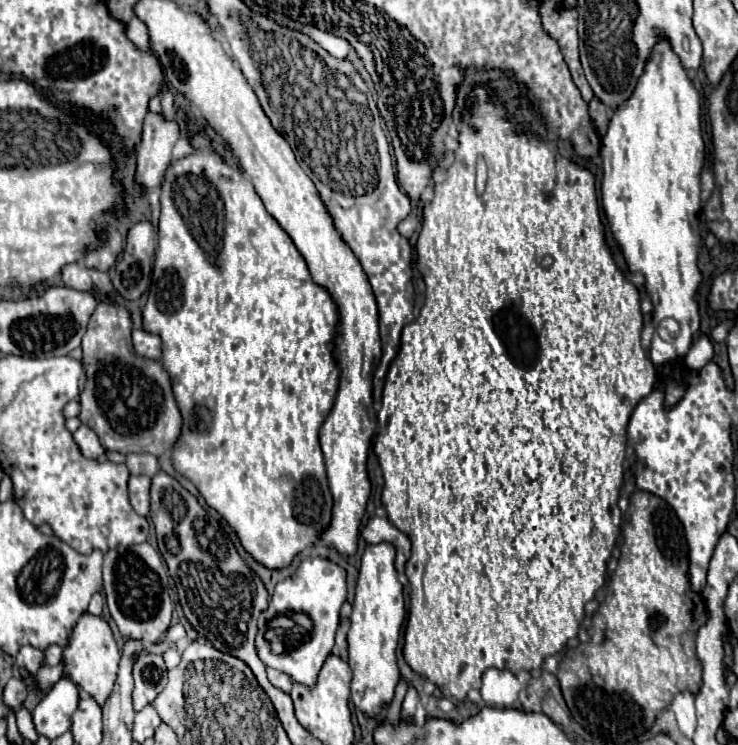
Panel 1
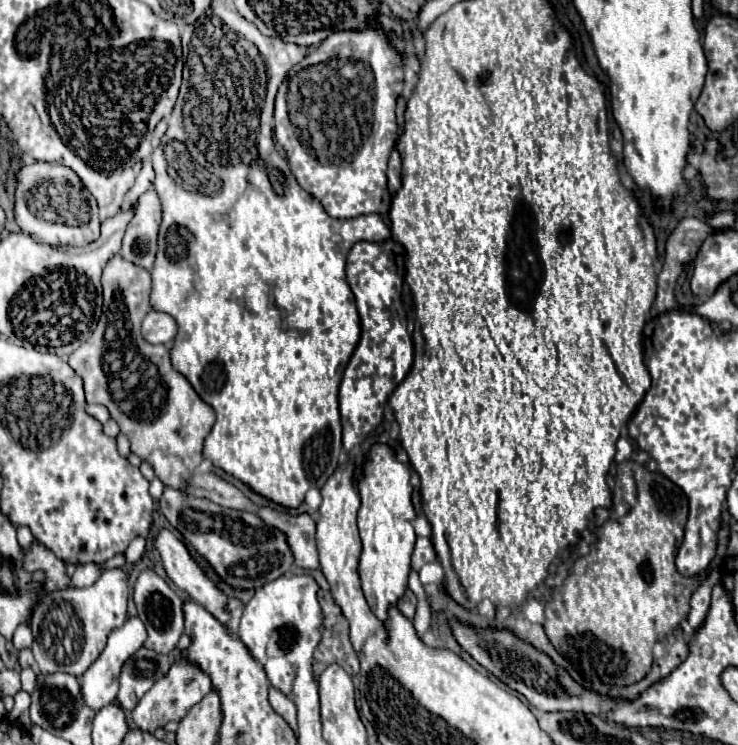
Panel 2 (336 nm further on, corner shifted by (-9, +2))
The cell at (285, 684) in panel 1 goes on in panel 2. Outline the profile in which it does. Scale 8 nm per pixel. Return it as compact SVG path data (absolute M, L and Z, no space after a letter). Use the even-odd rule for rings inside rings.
M269 687L269 703L293 729L297 729L297 709L293 701L289 701L289 697L285 697L279 689Z

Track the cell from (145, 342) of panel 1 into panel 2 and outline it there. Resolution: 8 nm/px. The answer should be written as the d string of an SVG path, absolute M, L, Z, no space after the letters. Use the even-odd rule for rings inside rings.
M149 311L147 317L143 319L143 339L149 343L163 343L163 345L171 345L175 333L177 333L177 323L173 321L173 317L169 317L167 313L157 313L157 311Z

